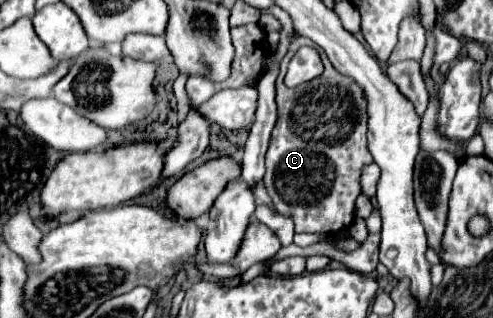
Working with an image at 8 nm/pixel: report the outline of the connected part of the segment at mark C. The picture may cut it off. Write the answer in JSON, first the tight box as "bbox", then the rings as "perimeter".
{"bbox":[263,38,373,234],"perimeter":[[[295,38],[287,50],[287,54],[281,60],[281,74],[277,78],[277,124],[271,132],[271,144],[265,156],[265,178],[263,184],[277,208],[279,214],[289,216],[295,222],[295,232],[323,232],[323,234],[337,234],[341,230],[347,230],[355,218],[355,200],[361,194],[361,174],[363,168],[373,164],[373,156],[367,148],[367,98],[363,88],[349,76],[339,74],[333,70],[333,64],[329,62],[327,54],[313,46],[323,60],[323,74],[313,78],[311,82],[305,82],[297,88],[287,88],[283,84],[283,76],[287,72],[287,64],[291,56],[301,46],[313,46],[307,38]]]}

